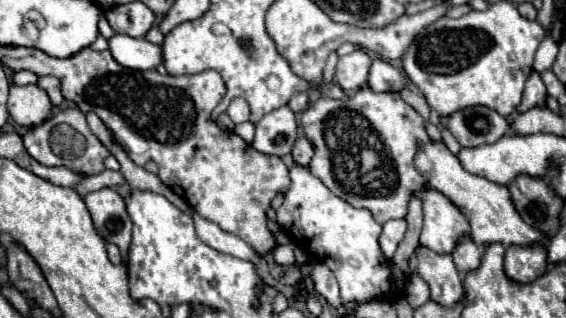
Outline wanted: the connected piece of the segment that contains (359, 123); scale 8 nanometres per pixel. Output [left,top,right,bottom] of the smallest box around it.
[301,86,429,224]

